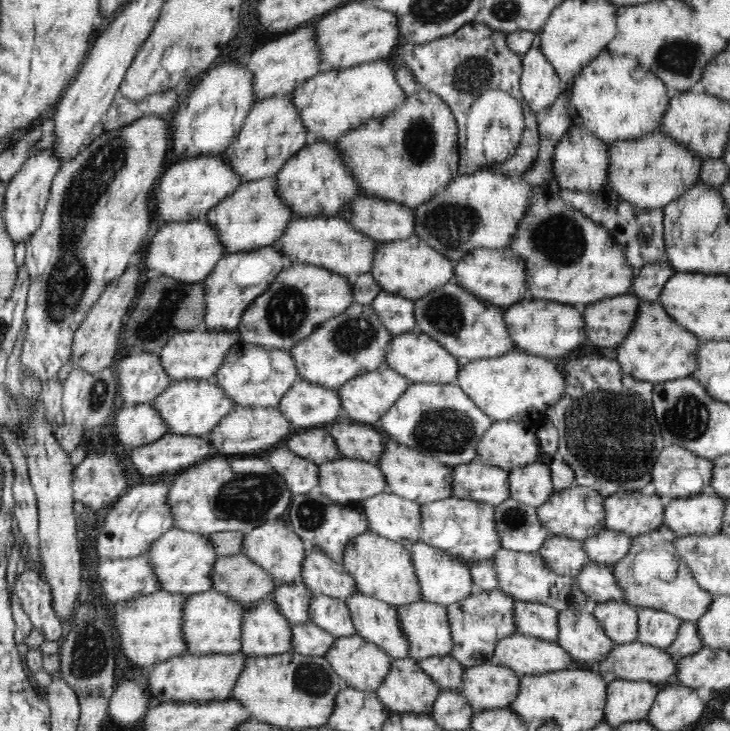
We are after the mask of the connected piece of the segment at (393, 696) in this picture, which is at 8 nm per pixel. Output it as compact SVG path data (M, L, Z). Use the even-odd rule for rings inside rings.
M410 658L393 659L386 680L376 689L378 701L392 713L432 714L439 686Z

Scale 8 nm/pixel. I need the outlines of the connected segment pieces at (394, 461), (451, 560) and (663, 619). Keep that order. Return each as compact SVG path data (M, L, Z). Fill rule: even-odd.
M393 440L385 442L382 454L375 461L385 476L385 491L423 505L451 496L453 467L446 466L430 455Z
M421 540L409 548L415 576L421 588L422 600L442 606L460 603L475 592L470 572L471 564L442 550L428 546Z
M636 607L640 643L666 649L674 643L680 630L681 618L660 609Z

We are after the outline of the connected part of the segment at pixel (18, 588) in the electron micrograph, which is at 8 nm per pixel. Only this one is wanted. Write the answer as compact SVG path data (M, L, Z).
M26 569L16 578L13 590L33 628L40 630L46 641L61 642L66 630L54 612L51 588L42 574L37 569Z

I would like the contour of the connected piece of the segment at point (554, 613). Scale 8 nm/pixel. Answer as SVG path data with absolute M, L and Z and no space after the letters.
M515 600L516 632L557 643L558 613L559 611L550 605Z

